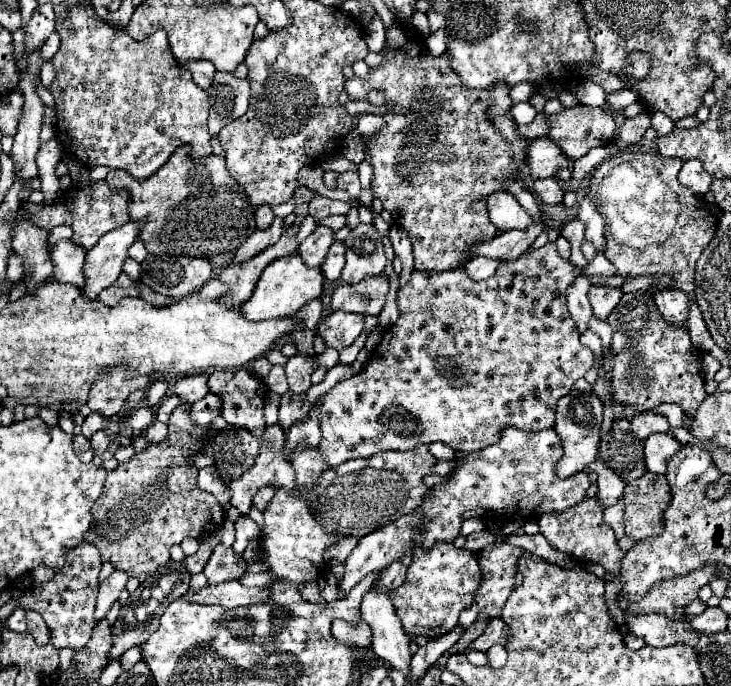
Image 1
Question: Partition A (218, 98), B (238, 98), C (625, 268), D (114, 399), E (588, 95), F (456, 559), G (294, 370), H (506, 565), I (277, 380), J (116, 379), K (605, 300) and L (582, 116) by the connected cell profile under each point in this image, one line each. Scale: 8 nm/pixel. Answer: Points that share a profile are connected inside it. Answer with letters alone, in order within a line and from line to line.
A B
C
D J
E
F
G
H
I
K
L

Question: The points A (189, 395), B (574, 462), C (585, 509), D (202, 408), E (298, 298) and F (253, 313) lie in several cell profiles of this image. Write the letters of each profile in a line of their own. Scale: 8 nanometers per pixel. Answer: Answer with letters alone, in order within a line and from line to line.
A
B
C
D
E F

